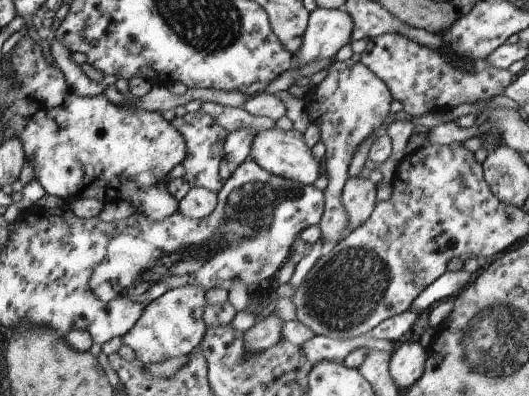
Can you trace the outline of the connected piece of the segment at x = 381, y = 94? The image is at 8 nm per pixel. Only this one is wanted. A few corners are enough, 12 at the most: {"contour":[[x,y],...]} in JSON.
{"contour":[[334,60],[302,99],[327,185],[317,223],[340,240],[349,161],[392,100],[360,61]]}

